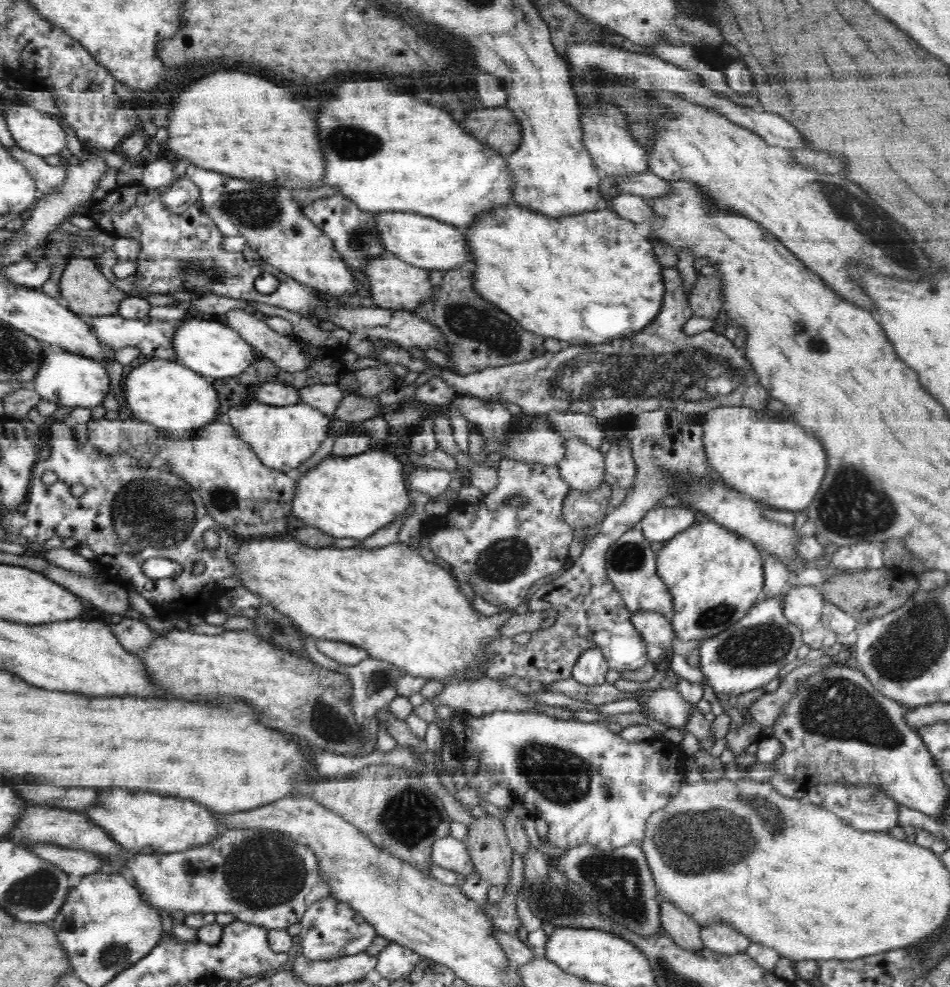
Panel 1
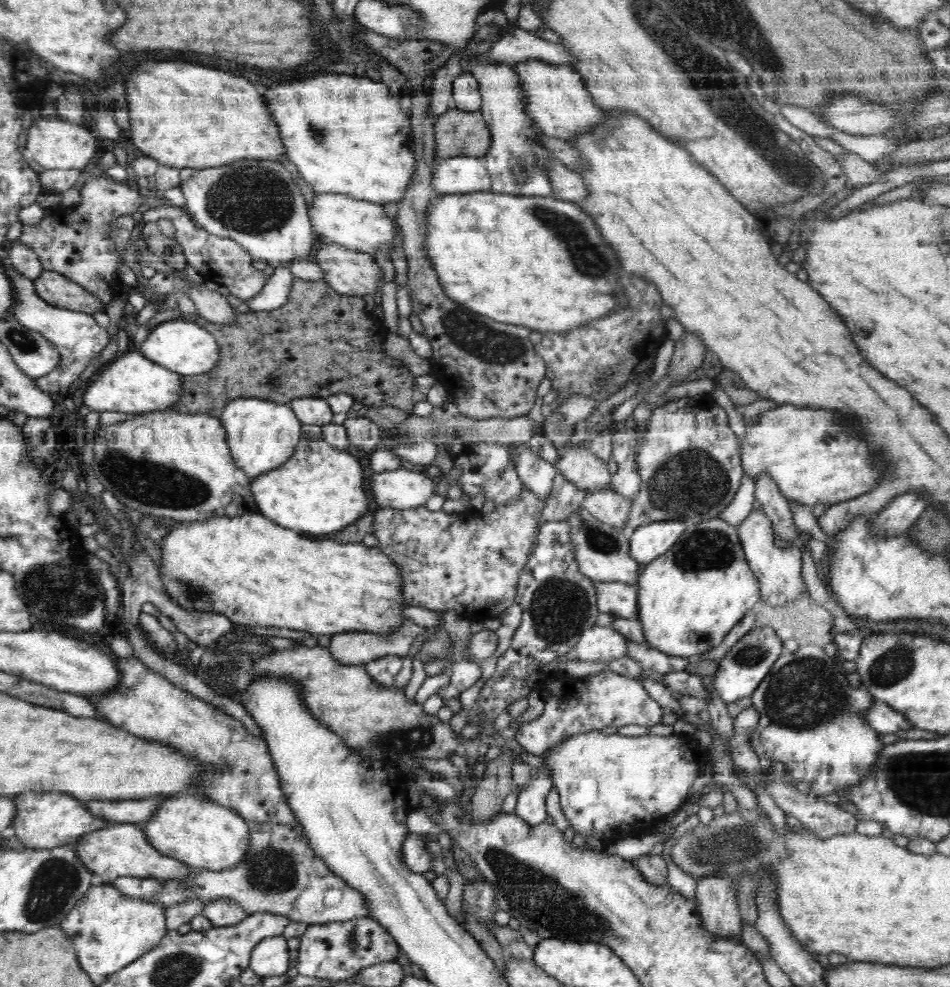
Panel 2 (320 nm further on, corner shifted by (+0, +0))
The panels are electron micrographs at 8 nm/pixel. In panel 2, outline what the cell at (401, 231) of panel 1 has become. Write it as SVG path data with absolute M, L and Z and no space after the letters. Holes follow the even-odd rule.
M315 193L309 206L310 222L313 232L321 236L324 243L336 243L362 253L376 253L378 248L387 246L391 252L396 229L386 216L383 205L375 202L356 200L341 194Z

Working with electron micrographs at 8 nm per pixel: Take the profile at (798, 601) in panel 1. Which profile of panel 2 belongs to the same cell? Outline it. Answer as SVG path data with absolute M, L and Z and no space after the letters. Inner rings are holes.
M763 509L754 510L737 527L738 539L749 563L750 569L760 584L761 601L772 606L784 606L802 598L808 592L802 578L802 549L796 545L778 548L774 544L775 533L770 518Z

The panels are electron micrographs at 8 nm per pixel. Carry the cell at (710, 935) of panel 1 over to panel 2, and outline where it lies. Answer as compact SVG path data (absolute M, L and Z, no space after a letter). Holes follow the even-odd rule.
M722 876L699 878L695 893L693 899L706 931L710 931L716 938L740 936L743 923L730 878Z

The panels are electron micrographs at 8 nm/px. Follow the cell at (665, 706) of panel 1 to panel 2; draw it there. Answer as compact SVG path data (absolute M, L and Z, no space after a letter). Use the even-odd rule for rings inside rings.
M611 671L588 676L569 676L554 672L553 678L544 682L544 710L532 720L523 722L515 732L516 740L528 753L544 754L550 746L558 746L572 734L586 734L604 726L639 724L652 727L661 722L662 708L645 689L643 682Z

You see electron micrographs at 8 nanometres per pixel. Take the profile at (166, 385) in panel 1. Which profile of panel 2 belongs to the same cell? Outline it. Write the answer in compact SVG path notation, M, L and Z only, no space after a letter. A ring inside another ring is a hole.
M126 351L110 360L101 370L98 377L84 390L79 403L96 412L135 412L152 413L172 410L180 401L184 376L165 366L152 362L142 353Z

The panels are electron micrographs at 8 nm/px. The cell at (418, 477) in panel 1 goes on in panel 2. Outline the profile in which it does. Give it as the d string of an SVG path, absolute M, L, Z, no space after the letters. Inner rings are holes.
M399 468L374 473L370 479L370 496L374 499L376 509L410 510L424 506L435 494L434 487L434 480L423 472Z

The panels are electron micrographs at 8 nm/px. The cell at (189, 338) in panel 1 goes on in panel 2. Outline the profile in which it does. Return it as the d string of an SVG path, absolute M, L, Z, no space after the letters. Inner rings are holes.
M189 317L164 322L150 332L141 333L138 336L138 343L139 352L146 358L183 376L208 373L217 365L220 358L214 335L191 321Z

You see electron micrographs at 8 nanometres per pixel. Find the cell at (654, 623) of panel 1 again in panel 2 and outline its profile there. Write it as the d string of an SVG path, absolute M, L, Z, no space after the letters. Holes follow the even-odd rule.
M597 582L597 607L600 613L637 618L638 590L622 582Z

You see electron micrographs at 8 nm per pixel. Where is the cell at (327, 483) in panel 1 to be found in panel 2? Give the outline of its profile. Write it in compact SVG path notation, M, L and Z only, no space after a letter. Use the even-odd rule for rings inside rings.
M302 438L288 461L282 463L277 469L253 477L250 481L250 490L256 498L259 512L280 527L294 530L296 533L302 532L302 534L308 534L308 532L334 534L349 528L368 512L368 492L364 482L366 482L364 468L358 464L354 455L330 446L330 443L323 438L320 442Z

